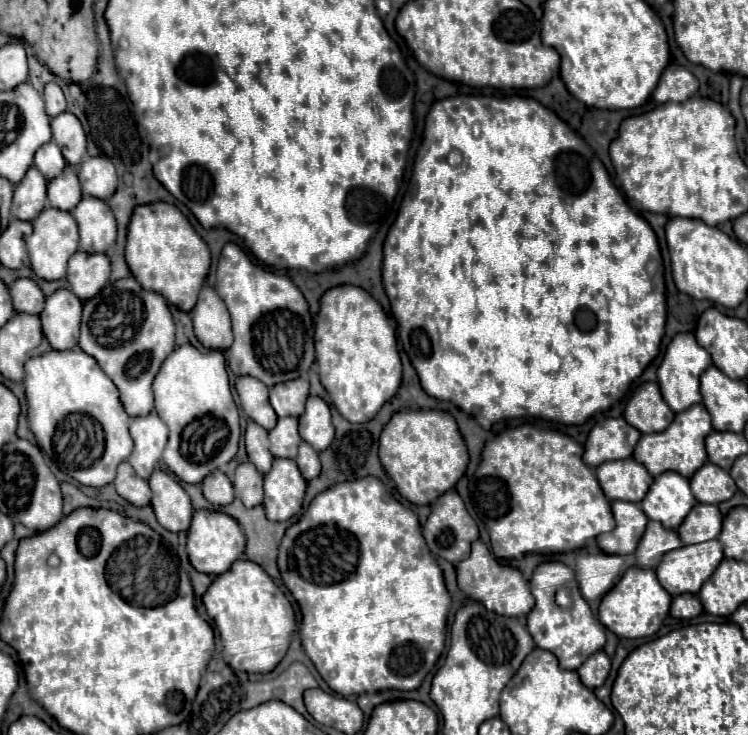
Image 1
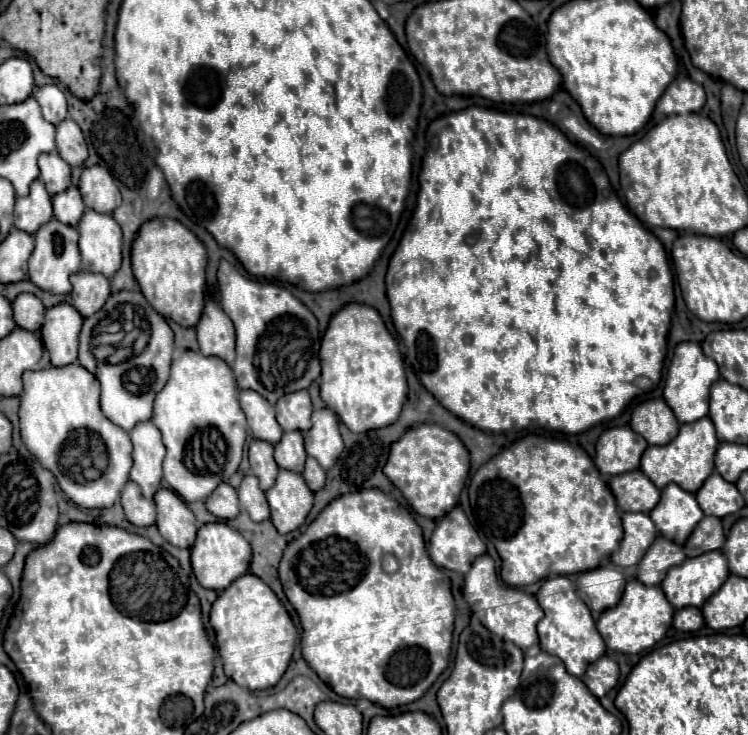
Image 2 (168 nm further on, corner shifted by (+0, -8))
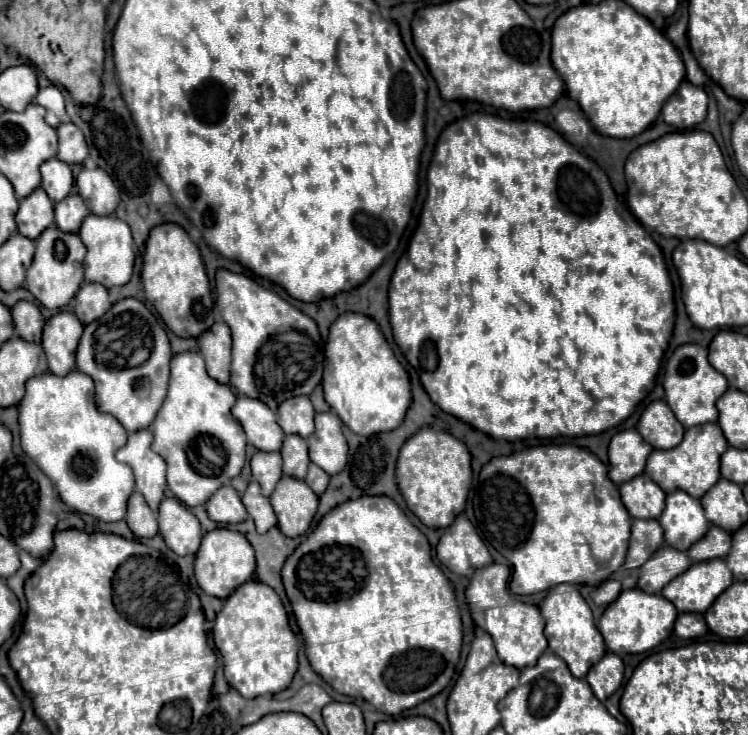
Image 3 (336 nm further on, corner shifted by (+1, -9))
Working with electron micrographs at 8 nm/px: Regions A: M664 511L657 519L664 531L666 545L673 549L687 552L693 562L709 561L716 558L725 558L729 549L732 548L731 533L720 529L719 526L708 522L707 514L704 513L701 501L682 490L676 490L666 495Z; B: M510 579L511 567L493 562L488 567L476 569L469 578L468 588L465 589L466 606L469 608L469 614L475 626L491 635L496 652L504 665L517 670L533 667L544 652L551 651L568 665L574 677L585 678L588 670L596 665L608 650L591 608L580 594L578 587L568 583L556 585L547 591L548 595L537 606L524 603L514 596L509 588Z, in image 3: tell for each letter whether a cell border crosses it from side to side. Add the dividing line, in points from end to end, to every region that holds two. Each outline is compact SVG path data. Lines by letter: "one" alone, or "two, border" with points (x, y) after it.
A: two, border (711, 524), (699, 538), (687, 552)
B: two, border (539, 606), (538, 610), (544, 623), (543, 635), (549, 650)

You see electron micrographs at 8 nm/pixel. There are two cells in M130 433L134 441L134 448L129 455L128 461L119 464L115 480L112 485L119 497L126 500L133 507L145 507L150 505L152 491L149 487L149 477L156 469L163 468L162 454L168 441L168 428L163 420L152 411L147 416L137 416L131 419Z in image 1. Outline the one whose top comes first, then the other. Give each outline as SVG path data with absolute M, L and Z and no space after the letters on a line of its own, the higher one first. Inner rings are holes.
M152 411L147 416L131 419L130 433L134 448L128 458L137 476L149 481L156 469L163 468L162 454L168 441L168 428L163 420Z
M128 461L119 464L112 485L119 497L132 504L133 507L145 507L151 503L152 491L149 481L137 476Z

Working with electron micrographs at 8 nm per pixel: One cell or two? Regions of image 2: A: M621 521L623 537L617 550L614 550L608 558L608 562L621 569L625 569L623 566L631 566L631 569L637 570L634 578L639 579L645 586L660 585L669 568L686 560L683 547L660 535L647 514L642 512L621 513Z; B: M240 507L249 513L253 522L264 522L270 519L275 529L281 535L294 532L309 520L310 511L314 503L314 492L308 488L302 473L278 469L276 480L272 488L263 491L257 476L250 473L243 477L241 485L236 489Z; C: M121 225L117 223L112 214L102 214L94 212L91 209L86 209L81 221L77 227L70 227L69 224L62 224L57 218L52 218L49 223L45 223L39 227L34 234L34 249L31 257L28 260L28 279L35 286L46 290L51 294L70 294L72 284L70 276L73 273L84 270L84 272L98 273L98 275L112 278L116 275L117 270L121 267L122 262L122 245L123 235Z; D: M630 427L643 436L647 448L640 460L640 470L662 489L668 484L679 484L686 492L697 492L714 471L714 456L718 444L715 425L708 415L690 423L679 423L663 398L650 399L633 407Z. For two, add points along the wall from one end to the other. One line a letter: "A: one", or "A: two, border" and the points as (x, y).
A: two, border (658, 533), (645, 551), (634, 568)
B: two, border (265, 491), (264, 495), (268, 504), (270, 518)
C: two, border (76, 227), (78, 234), (77, 246), (80, 253), (80, 266), (82, 268)
D: two, border (680, 423), (678, 431), (667, 443), (648, 445)

